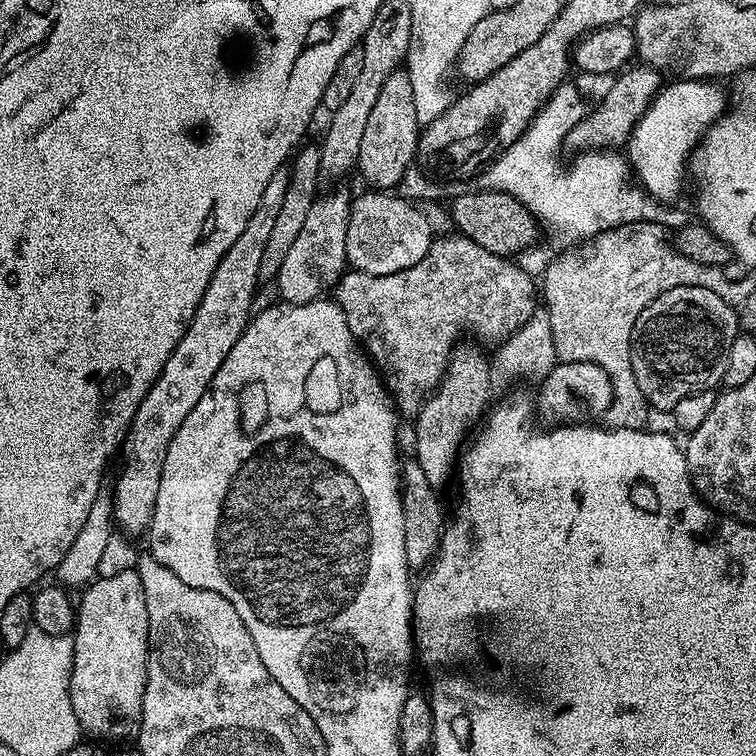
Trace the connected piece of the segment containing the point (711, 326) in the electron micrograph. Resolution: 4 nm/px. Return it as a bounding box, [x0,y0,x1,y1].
[630,286,738,410]

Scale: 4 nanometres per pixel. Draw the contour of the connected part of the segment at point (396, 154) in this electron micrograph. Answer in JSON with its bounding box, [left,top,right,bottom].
[356,70,422,190]

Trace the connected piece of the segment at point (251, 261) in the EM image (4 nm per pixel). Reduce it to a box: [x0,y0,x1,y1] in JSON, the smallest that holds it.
[122,167,288,448]

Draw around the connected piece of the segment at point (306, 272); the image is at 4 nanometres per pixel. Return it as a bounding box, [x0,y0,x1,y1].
[274,192,353,304]

